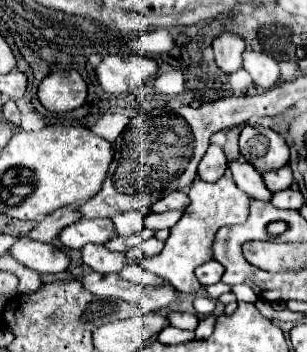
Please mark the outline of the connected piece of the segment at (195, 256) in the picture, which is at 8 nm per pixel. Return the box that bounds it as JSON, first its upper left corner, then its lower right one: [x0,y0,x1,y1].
[143,177,251,293]

